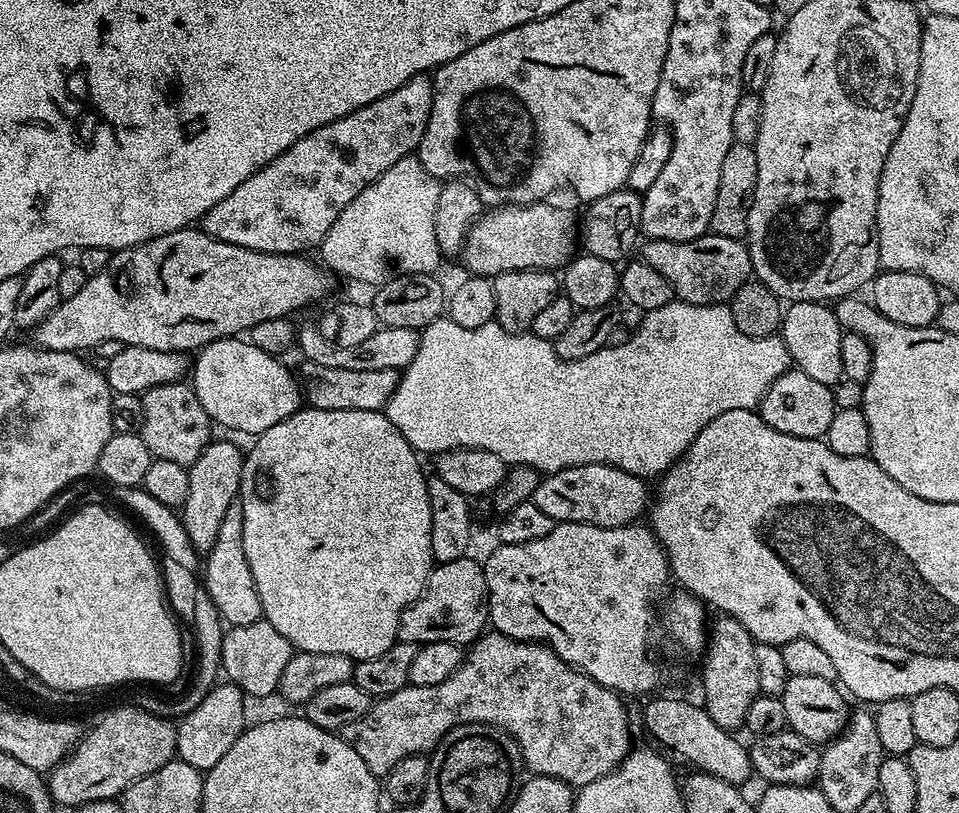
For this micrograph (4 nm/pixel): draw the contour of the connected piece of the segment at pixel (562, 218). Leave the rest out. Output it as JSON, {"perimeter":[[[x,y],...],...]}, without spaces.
{"perimeter":[[[552,202],[535,204],[501,204],[492,206],[477,216],[468,237],[464,240],[462,257],[467,271],[473,276],[489,278],[510,270],[560,270],[572,259],[578,248],[578,220],[568,208],[555,208]]]}

